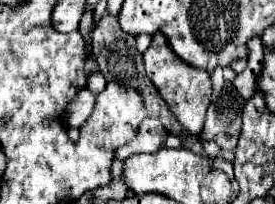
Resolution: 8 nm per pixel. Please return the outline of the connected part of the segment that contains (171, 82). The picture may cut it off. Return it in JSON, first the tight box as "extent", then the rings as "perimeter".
{"extent":[143,32,211,136],"perimeter":[[[157,32],[153,36],[151,46],[143,54],[143,62],[145,62],[145,72],[147,72],[149,80],[153,82],[153,86],[161,94],[161,98],[167,102],[169,110],[175,114],[175,118],[179,120],[183,130],[187,134],[197,136],[203,128],[205,112],[211,104],[211,76],[207,72],[201,72],[201,70],[185,64],[181,58],[173,56],[173,52],[169,50],[169,44],[167,44],[165,36],[161,36],[161,32]]]}

